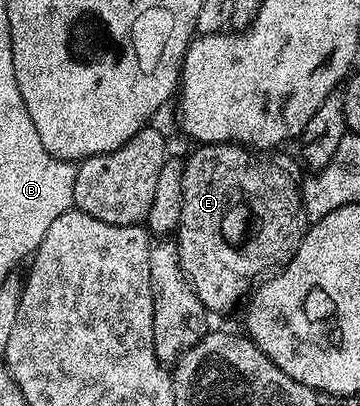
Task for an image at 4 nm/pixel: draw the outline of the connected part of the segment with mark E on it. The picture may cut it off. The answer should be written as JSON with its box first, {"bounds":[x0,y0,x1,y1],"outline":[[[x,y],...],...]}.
{"bounds":[174,142,306,314],"outline":[[[227,142],[215,144],[200,144],[195,147],[196,151],[187,156],[184,162],[184,178],[182,180],[182,210],[180,224],[175,230],[174,241],[178,248],[178,256],[182,264],[182,272],[188,277],[188,283],[194,288],[198,300],[203,304],[205,311],[216,314],[224,314],[232,310],[236,305],[243,303],[249,297],[250,291],[265,276],[271,275],[277,268],[283,267],[296,254],[296,249],[302,244],[306,229],[304,216],[304,199],[302,186],[296,183],[296,174],[292,166],[284,158],[272,158],[276,156],[257,156],[253,151],[239,145]]]}

